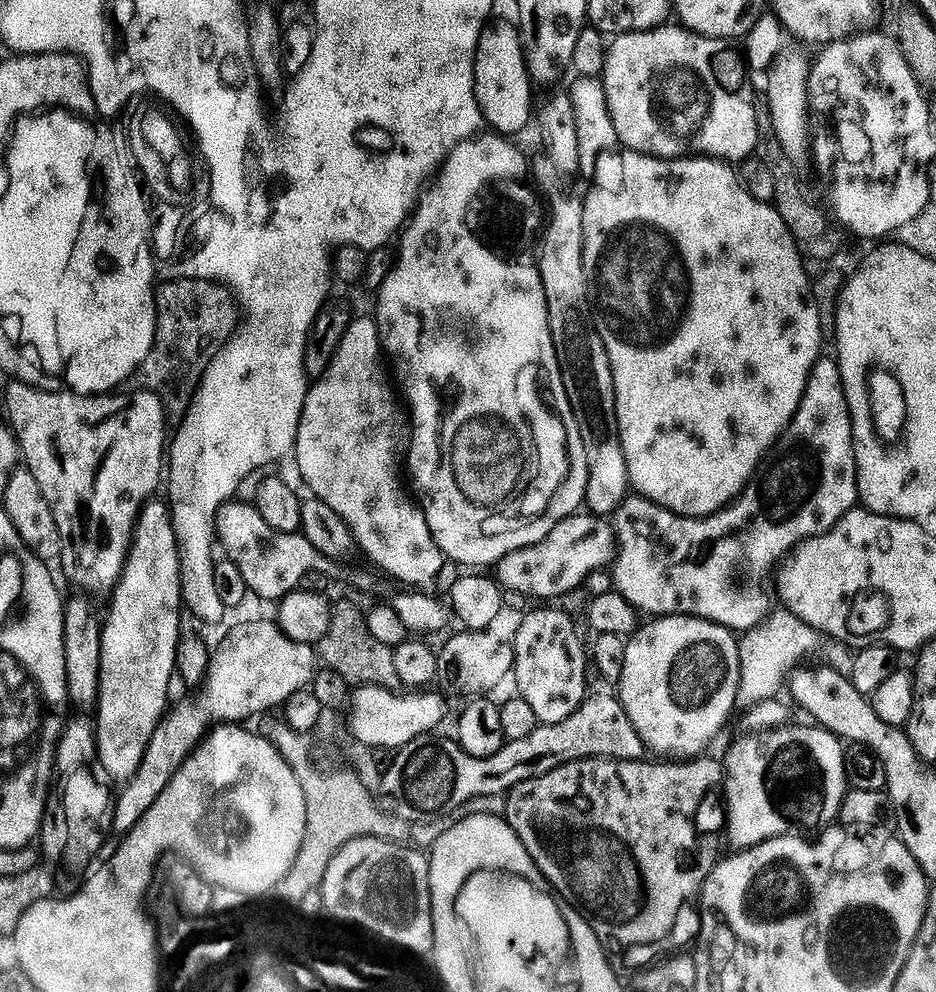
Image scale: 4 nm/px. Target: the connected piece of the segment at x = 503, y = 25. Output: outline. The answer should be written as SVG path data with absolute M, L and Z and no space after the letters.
M496 20L484 25L476 47L474 62L474 94L476 96L512 96L512 138L519 137L524 127L534 120L534 85L528 73L528 56L522 41L520 29L508 20Z

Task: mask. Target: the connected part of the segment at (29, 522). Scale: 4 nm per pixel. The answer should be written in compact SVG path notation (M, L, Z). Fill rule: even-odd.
M17 466L9 473L2 504L5 514L8 515L7 523L17 532L25 546L45 564L51 581L60 593L67 593L70 581L62 566L62 538L58 534L58 522L54 522L54 510L50 510L50 502L46 502L42 486L38 486L38 478L34 478L27 466Z

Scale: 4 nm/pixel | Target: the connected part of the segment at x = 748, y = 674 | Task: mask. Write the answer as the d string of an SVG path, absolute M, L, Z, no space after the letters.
M787 610L773 611L768 619L756 628L745 631L740 642L740 698L739 703L747 706L760 700L779 697L789 674L797 667L803 656L820 648L821 633L807 625L802 618Z

